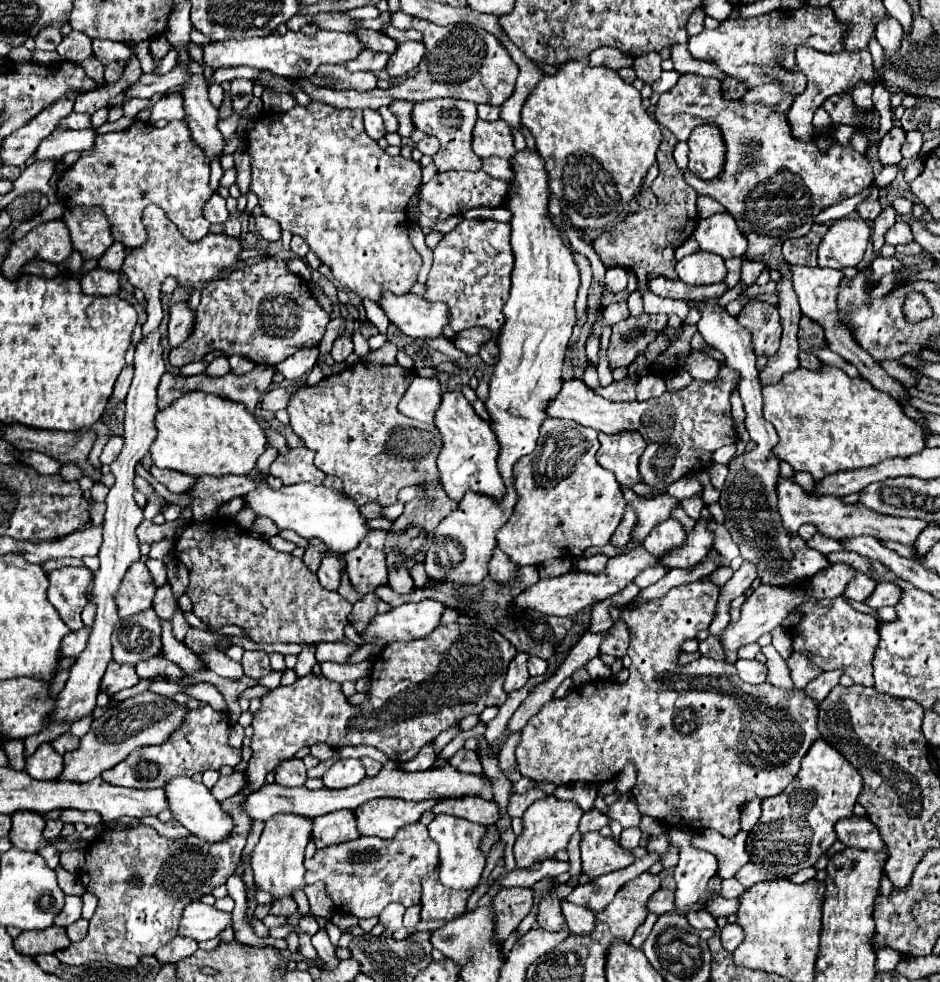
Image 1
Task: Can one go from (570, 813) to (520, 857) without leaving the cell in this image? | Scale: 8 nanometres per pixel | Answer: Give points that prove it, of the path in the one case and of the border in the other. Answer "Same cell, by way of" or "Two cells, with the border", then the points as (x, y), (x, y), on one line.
Same cell, by way of (550, 829)

